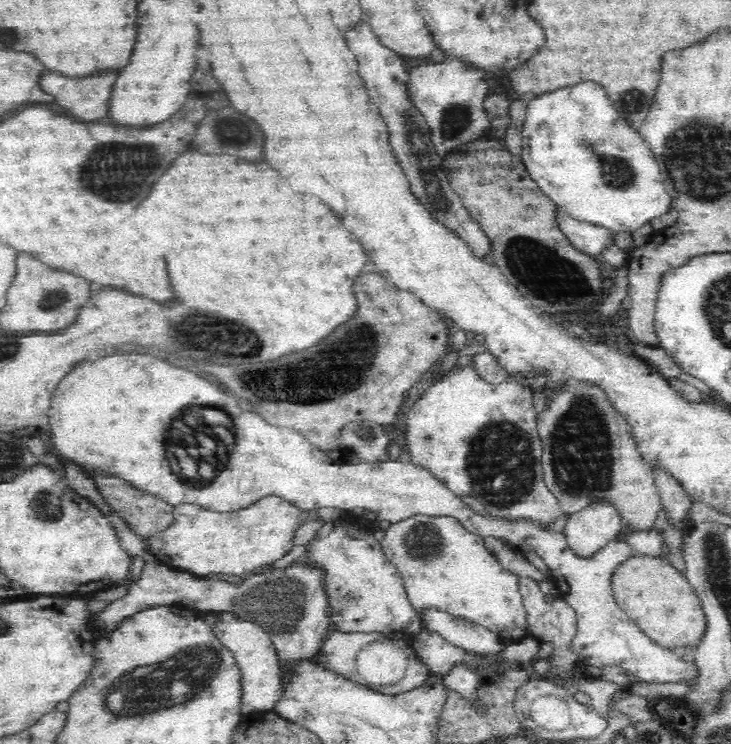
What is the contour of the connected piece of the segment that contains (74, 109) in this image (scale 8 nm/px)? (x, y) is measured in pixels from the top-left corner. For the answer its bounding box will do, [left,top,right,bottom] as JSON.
[38,72,114,122]

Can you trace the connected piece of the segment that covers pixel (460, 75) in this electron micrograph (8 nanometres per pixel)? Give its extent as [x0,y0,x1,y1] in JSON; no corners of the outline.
[408,59,491,157]

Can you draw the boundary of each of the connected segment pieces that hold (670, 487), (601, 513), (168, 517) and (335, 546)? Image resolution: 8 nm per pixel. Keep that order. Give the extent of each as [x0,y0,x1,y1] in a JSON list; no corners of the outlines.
[[653,470,695,532],[563,503,625,558],[92,473,174,540],[299,518,423,640]]

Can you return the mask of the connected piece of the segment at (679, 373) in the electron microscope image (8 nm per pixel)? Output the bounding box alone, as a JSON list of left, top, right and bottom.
[630,341,713,401]

